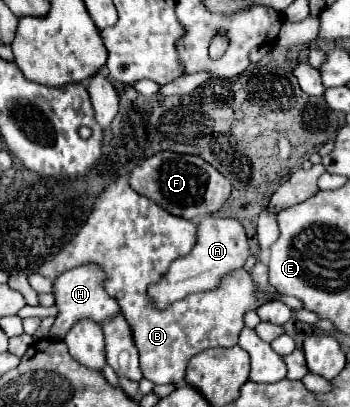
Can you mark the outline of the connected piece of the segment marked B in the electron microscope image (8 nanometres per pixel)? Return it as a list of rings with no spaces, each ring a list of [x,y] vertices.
[[[116,177],[100,191],[76,237],[62,247],[54,259],[40,265],[36,273],[56,281],[56,275],[68,269],[88,263],[98,265],[104,271],[104,289],[118,301],[120,311],[132,329],[144,377],[154,385],[182,385],[190,357],[210,347],[236,345],[244,327],[244,311],[260,305],[254,297],[254,283],[244,269],[224,275],[216,289],[190,293],[166,309],[158,309],[156,303],[152,303],[154,299],[148,295],[148,287],[168,273],[172,261],[186,257],[192,251],[196,237],[196,221],[170,215],[148,197],[132,191],[124,177]]]

